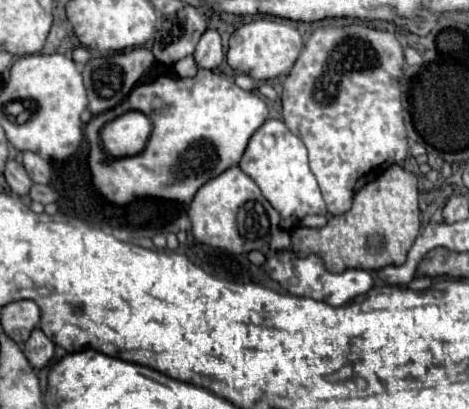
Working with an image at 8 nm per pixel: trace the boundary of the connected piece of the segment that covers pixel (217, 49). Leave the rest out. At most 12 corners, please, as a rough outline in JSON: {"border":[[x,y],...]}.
{"border":[[207,30],[193,56],[199,68],[217,68],[225,56],[219,32]]}

